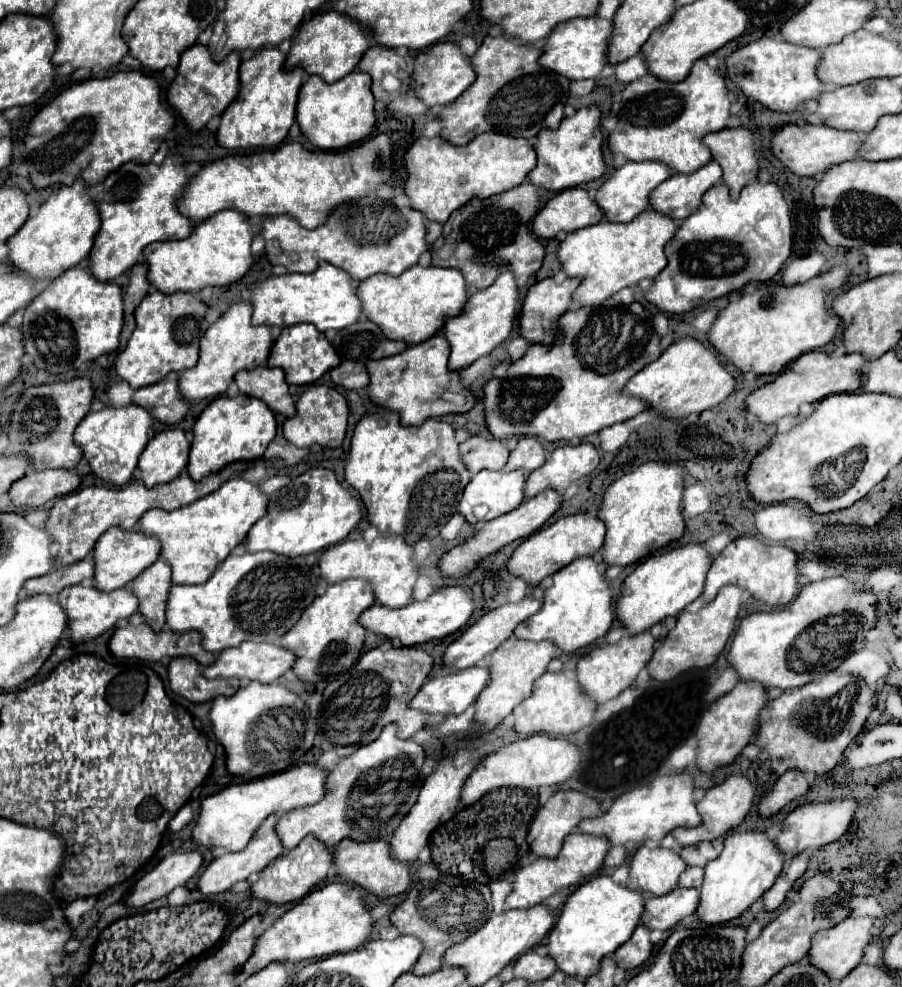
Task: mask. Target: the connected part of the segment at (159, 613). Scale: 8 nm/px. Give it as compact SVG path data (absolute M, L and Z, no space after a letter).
M161 558L131 582L131 592L139 600L139 612L155 632L161 632L165 626L165 606L169 590L171 568Z

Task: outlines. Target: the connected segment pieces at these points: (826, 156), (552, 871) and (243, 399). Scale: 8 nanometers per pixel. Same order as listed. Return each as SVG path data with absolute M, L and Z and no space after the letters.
M787 124L777 128L771 138L773 156L781 160L781 164L787 166L793 174L799 174L799 176L823 174L831 164L853 160L857 158L859 146L861 146L861 136L855 132L835 130L829 126L813 126L813 124L805 124L805 126Z
M579 832L569 834L565 838L563 848L561 848L561 852L559 852L557 858L553 858L553 860L541 858L541 860L535 860L533 864L529 864L525 868L519 868L515 872L515 876L513 876L513 890L507 896L503 910L533 908L533 906L541 904L545 898L553 896L555 892L559 892L563 888L569 888L573 884L579 884L585 878L591 878L593 874L599 872L599 868L603 864L603 858L605 858L609 846L611 844L605 838L595 838L595 836L579 834Z
M219 396L197 418L193 426L193 442L187 462L187 472L193 480L201 480L207 474L217 474L233 462L259 460L275 438L275 416L257 398L251 396Z

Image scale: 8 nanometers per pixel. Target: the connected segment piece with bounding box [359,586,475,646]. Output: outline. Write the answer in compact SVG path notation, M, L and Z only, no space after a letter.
M449 586L431 594L425 602L411 602L405 608L385 608L385 606L373 604L359 616L359 624L365 630L371 630L379 636L397 638L403 646L415 646L415 644L423 644L433 638L445 638L457 632L473 614L473 606L475 606L473 598L461 586Z

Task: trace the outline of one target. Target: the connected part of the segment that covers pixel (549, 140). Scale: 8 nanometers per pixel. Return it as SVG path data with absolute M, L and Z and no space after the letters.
M587 106L577 110L575 116L563 118L557 130L541 130L537 134L537 144L535 144L537 166L529 172L529 180L545 190L561 192L599 178L605 172L601 142L603 142L603 134L601 134L599 108Z

